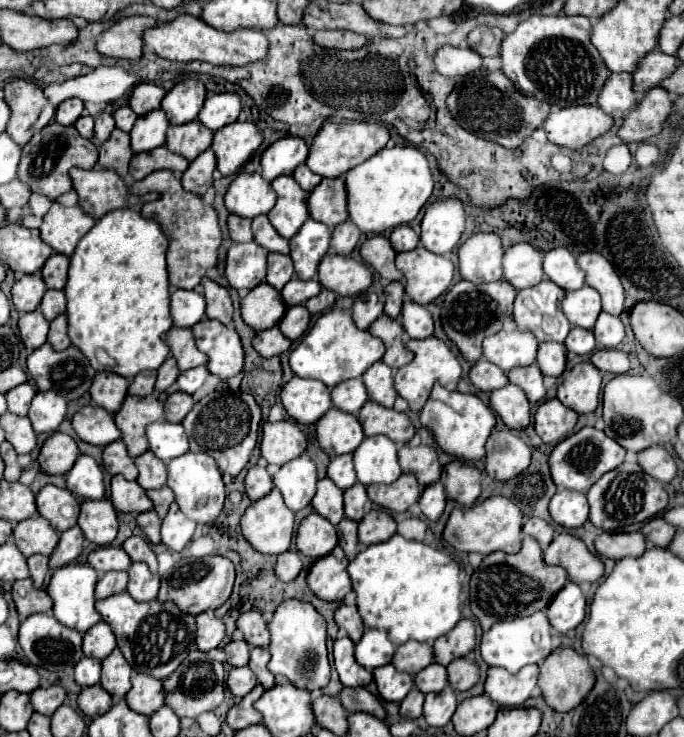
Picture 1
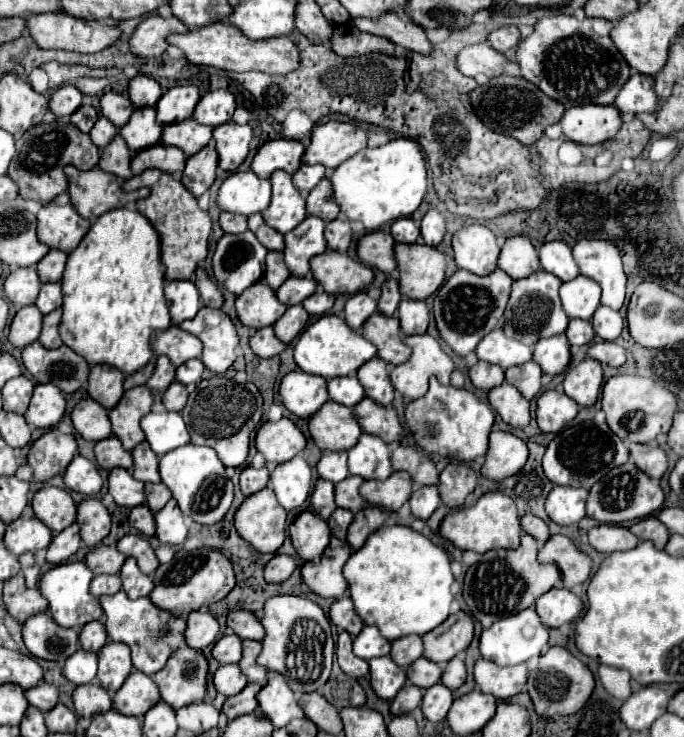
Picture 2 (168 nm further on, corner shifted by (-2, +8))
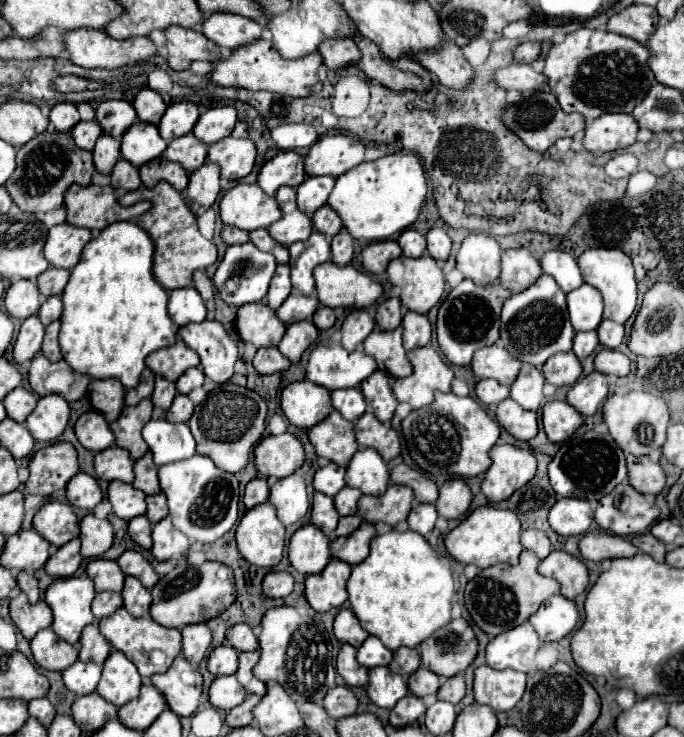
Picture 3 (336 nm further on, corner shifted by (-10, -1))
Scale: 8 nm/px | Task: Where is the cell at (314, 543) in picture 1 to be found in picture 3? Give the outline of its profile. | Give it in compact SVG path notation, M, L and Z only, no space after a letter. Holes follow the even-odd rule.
M302 526L290 538L290 564L302 574L322 572L330 560L330 544L332 540L318 526Z

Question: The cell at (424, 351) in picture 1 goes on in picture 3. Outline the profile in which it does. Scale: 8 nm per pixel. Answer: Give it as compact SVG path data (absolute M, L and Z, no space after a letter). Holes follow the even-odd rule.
M432 346L414 348L408 356L414 372L394 380L392 392L398 402L408 402L412 408L424 408L434 400L434 390L450 392L454 372Z

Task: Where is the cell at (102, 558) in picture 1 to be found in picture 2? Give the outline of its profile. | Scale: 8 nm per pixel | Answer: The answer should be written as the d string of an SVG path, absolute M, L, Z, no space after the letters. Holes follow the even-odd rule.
M96 547L86 555L86 565L94 575L116 575L124 565L126 555L122 555L116 547Z

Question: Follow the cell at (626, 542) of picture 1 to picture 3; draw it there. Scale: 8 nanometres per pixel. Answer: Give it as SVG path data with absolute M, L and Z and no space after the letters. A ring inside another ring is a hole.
M594 530L584 534L584 538L580 540L580 552L586 560L600 562L606 558L630 558L638 554L638 548L634 548L634 544L622 536L608 534L604 530Z

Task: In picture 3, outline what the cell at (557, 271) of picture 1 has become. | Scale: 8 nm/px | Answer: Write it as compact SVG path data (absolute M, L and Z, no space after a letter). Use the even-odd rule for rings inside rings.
M550 250L542 256L540 260L542 270L550 276L554 276L554 280L558 282L558 286L562 288L562 292L570 292L574 288L578 288L582 284L582 274L578 268L578 262L568 254L568 252L560 252L560 250Z

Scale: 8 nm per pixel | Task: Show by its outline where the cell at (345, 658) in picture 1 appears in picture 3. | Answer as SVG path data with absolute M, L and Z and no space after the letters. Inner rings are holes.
M342 644L336 660L338 674L346 680L348 686L366 686L368 684L368 668L360 666L356 660L356 650L350 644Z

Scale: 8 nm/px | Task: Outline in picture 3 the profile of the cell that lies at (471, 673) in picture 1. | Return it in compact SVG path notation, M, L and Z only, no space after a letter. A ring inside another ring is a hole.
M456 674L452 678L448 678L440 690L438 690L438 698L440 700L446 700L446 702L452 702L452 704L458 704L466 694L466 682L464 682L464 674Z

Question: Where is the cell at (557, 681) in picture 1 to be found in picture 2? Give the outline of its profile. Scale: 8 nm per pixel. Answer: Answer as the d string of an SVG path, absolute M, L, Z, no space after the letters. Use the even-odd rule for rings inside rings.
M550 647L542 657L534 671L530 671L530 679L526 681L526 691L532 699L534 711L540 717L558 717L558 715L574 715L584 703L590 699L594 691L594 677L590 669L576 659L564 647Z

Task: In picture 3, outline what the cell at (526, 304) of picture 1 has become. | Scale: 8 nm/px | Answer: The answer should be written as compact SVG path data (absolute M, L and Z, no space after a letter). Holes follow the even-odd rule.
M542 274L534 286L526 288L524 292L512 294L502 308L502 324L500 324L500 342L512 356L518 360L538 366L544 364L556 352L572 350L574 328L568 318L566 308L566 294L560 290L556 280L548 274Z

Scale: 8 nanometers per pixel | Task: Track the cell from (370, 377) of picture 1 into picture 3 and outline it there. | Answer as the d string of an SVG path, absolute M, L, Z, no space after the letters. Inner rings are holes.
M382 370L372 372L362 384L360 390L366 398L368 408L376 414L378 420L388 422L394 416L394 410L398 406L398 400L392 394L392 386L390 386L390 376Z

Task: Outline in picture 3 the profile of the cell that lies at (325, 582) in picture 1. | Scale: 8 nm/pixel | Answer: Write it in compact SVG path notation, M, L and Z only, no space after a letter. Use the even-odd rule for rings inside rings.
M332 558L330 564L318 572L306 576L306 600L316 612L328 612L340 608L348 600L346 580L352 566L344 560Z

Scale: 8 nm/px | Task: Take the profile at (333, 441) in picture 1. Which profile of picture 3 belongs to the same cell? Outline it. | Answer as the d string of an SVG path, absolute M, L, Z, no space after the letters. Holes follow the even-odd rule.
M332 412L326 420L310 428L308 438L316 448L316 454L336 462L338 466L348 466L350 458L358 450L358 442L354 436L354 424L340 416L340 412Z

